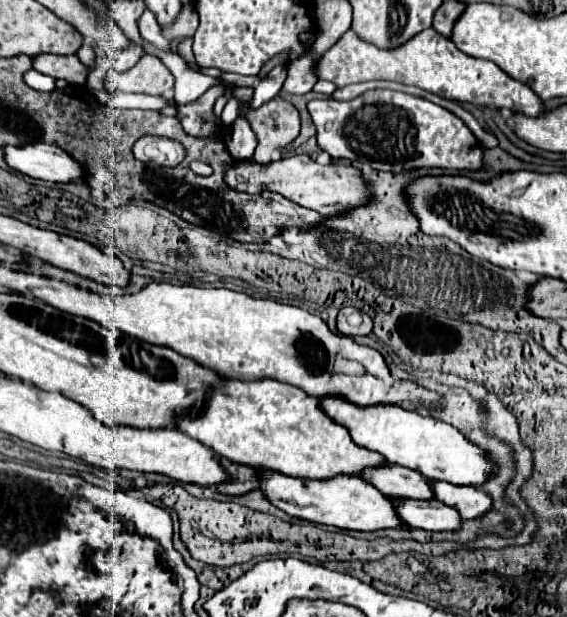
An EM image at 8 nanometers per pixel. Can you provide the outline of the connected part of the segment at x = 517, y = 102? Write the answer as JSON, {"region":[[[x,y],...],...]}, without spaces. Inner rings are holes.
{"region":[[[435,29],[421,31],[421,35],[415,35],[409,43],[405,43],[405,47],[397,47],[393,51],[381,51],[365,43],[363,39],[357,39],[353,31],[347,31],[317,63],[317,75],[319,79],[333,81],[337,87],[371,79],[417,85],[443,99],[471,103],[479,107],[495,105],[495,109],[509,109],[513,115],[521,113],[527,117],[539,117],[545,111],[543,101],[525,83],[509,77],[493,61],[465,55],[455,47],[451,39],[445,39]]]}

